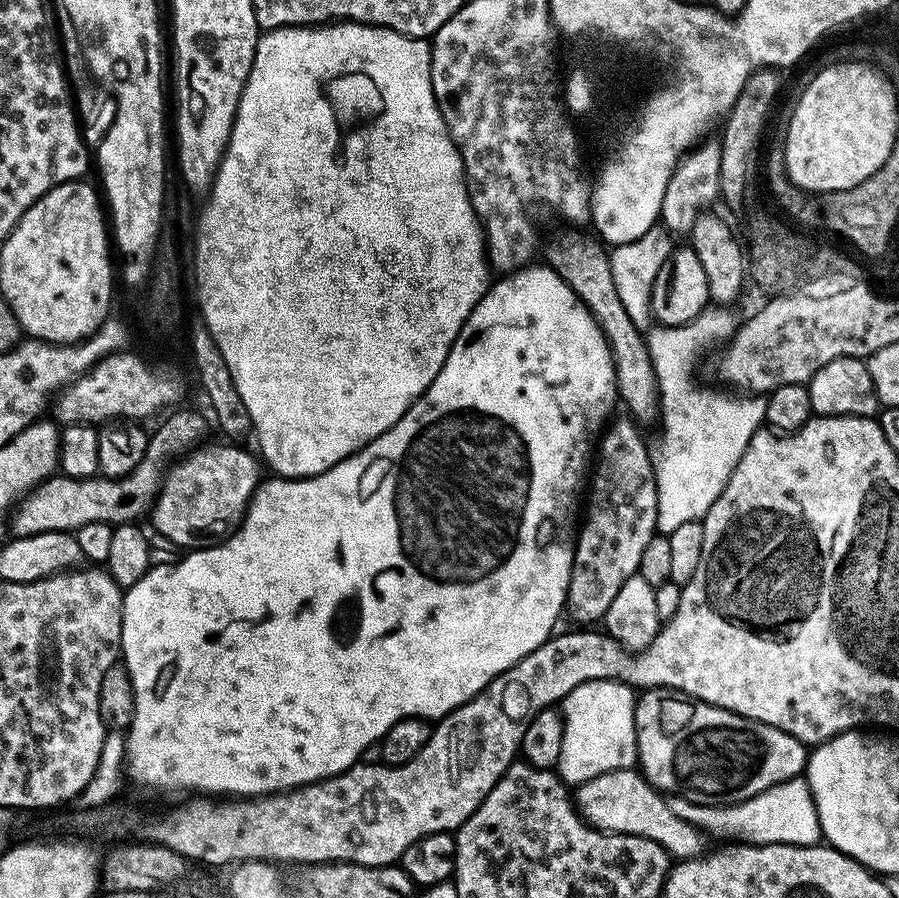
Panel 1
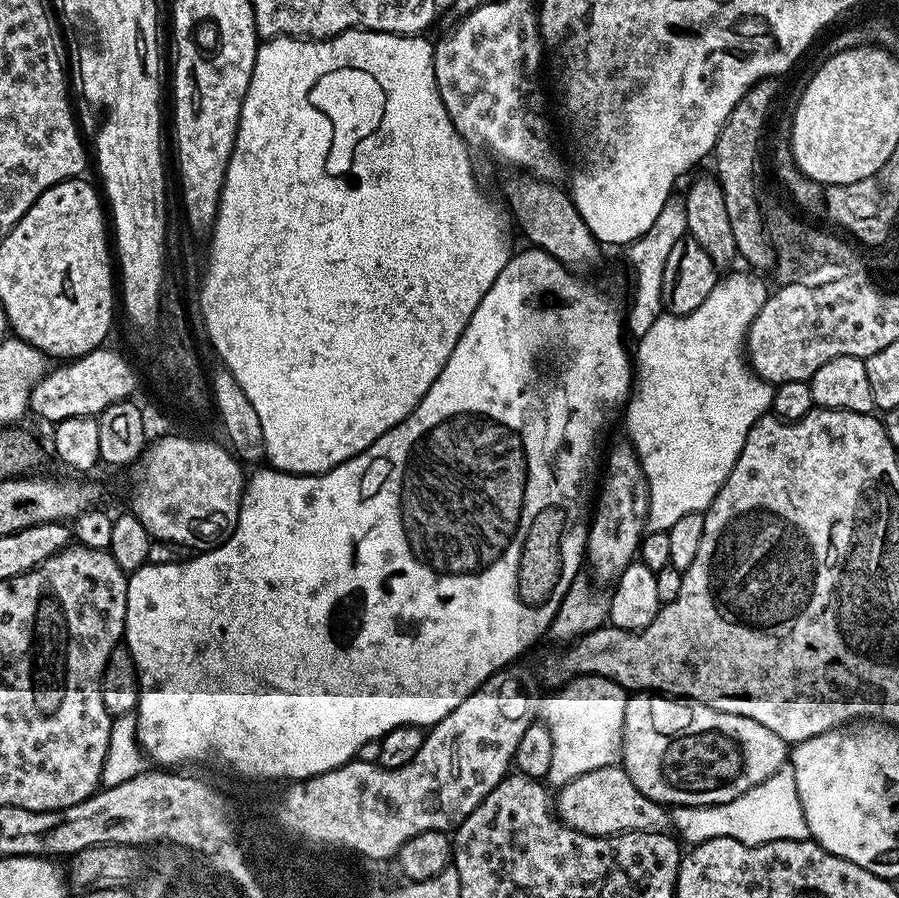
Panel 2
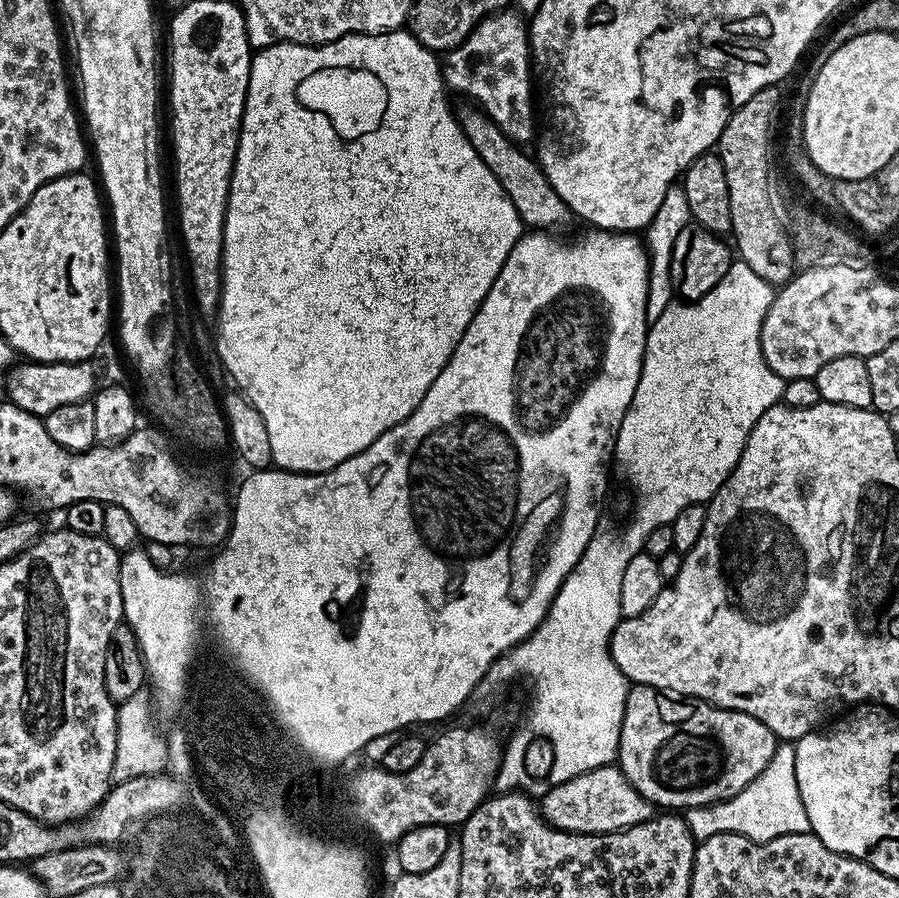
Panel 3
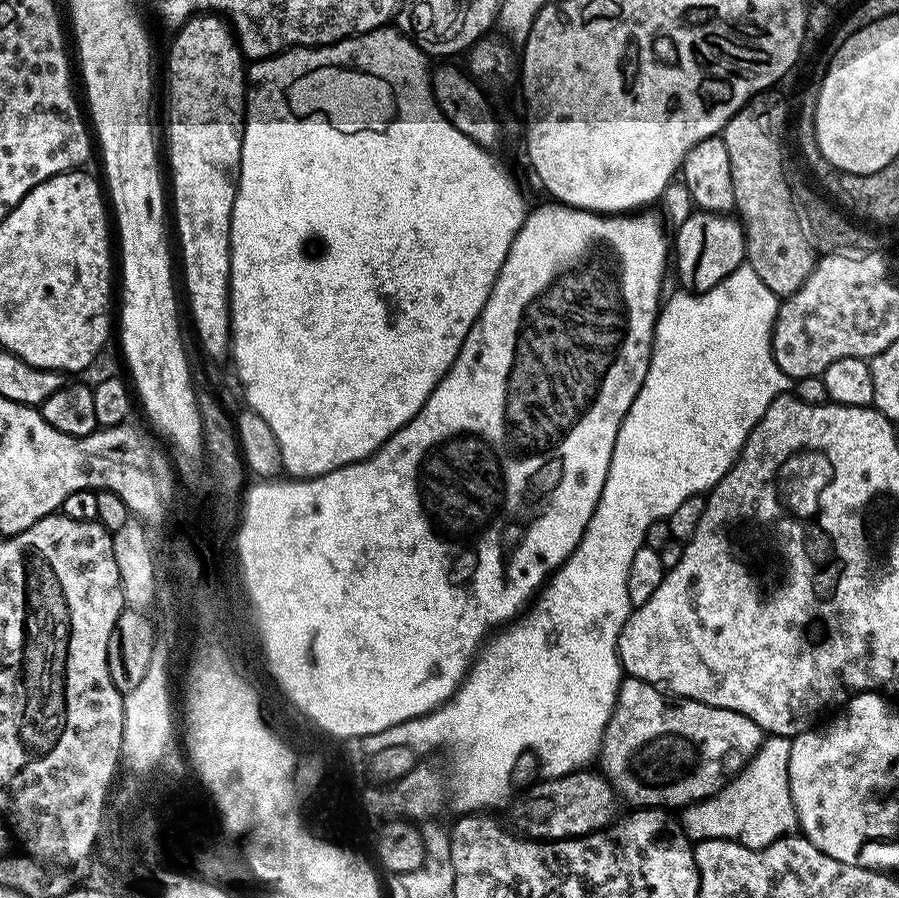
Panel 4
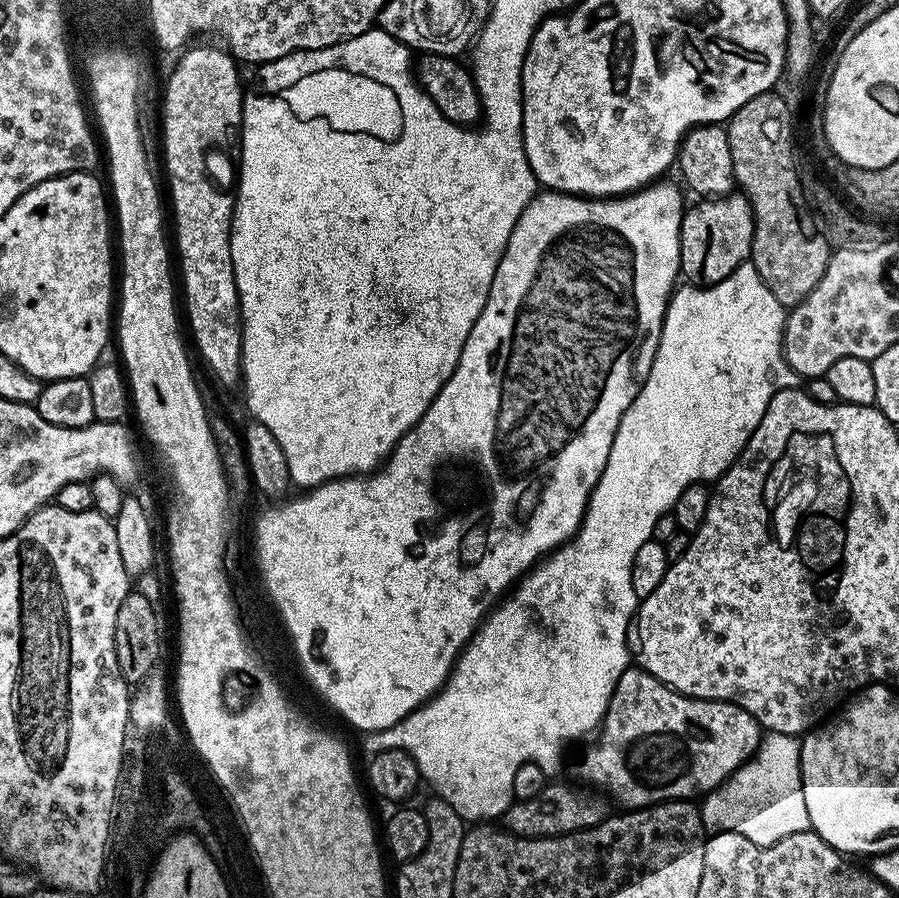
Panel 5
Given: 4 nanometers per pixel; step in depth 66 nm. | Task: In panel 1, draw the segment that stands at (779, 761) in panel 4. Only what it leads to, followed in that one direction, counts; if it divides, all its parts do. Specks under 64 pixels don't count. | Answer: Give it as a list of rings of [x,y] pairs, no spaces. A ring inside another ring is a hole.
[[[807,779],[787,780],[778,786],[770,786],[770,790],[762,790],[762,794],[754,794],[754,798],[741,800],[738,804],[713,806],[711,804],[691,804],[686,798],[669,795],[667,797],[670,810],[678,814],[686,822],[698,829],[708,832],[725,832],[728,838],[739,838],[750,844],[807,844],[821,843],[818,810],[814,806],[812,791]]]

